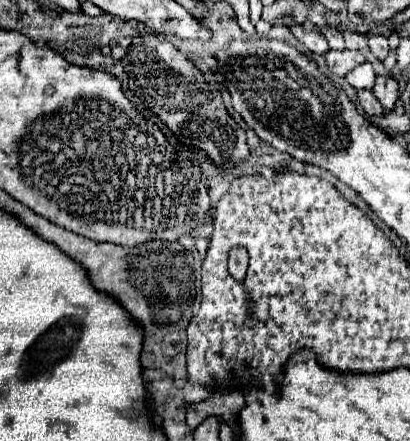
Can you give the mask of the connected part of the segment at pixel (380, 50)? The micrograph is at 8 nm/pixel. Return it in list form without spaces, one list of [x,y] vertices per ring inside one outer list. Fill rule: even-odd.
[[[375,35],[369,39],[369,49],[373,51],[373,55],[377,55],[377,59],[385,59],[387,53],[389,53],[389,43],[387,43],[387,37],[385,35]]]

